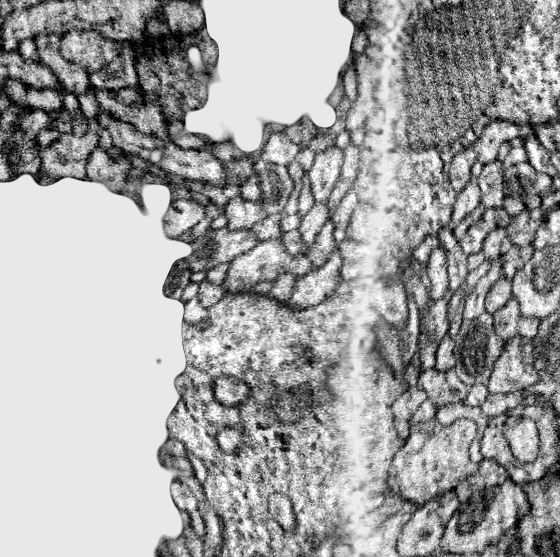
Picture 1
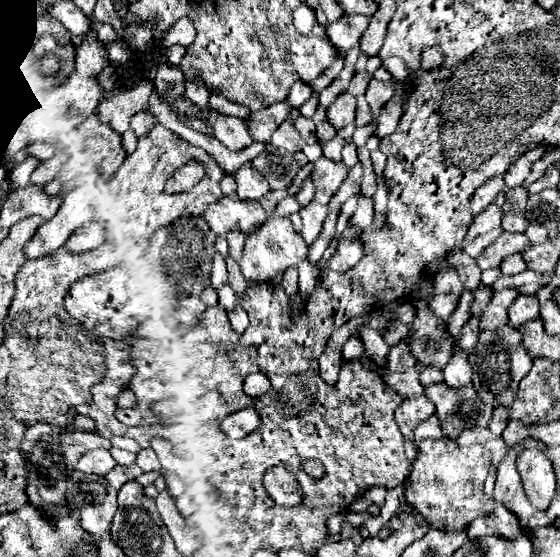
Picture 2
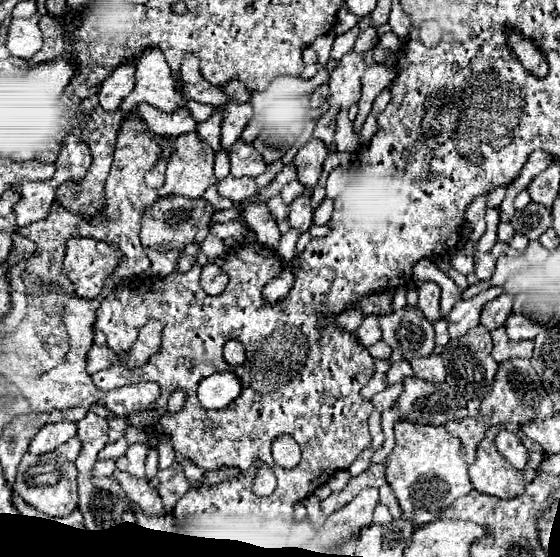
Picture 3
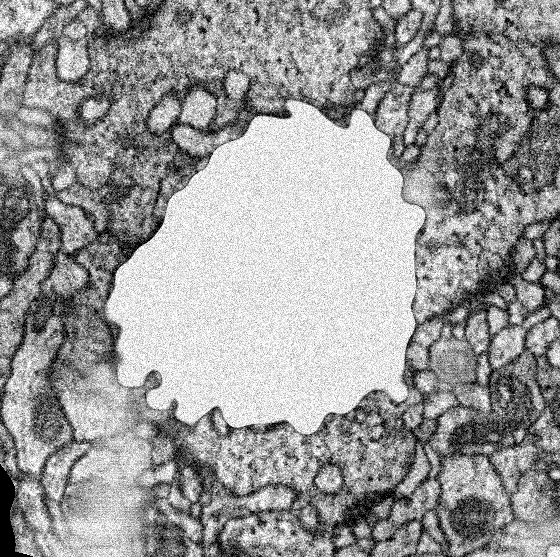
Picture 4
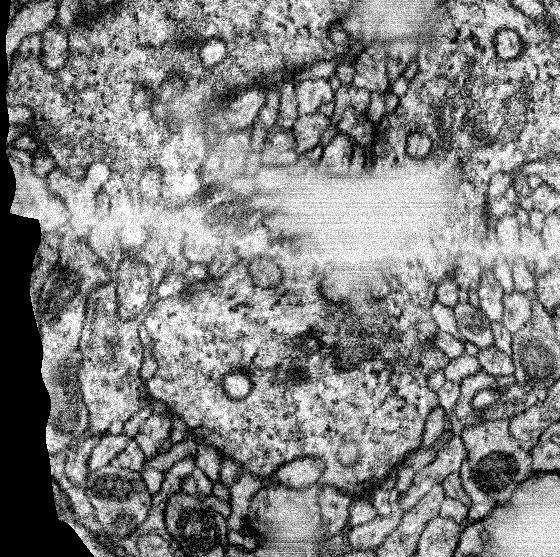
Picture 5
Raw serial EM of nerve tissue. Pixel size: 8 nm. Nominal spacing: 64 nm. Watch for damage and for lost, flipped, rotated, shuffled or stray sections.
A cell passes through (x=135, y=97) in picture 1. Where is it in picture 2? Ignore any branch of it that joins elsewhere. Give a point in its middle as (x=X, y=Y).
(x=175, y=55)

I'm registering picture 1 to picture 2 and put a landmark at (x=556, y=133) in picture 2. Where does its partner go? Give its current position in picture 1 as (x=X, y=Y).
(x=511, y=111)

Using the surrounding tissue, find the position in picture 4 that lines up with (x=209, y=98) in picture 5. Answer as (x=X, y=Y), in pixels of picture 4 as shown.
(x=233, y=127)

